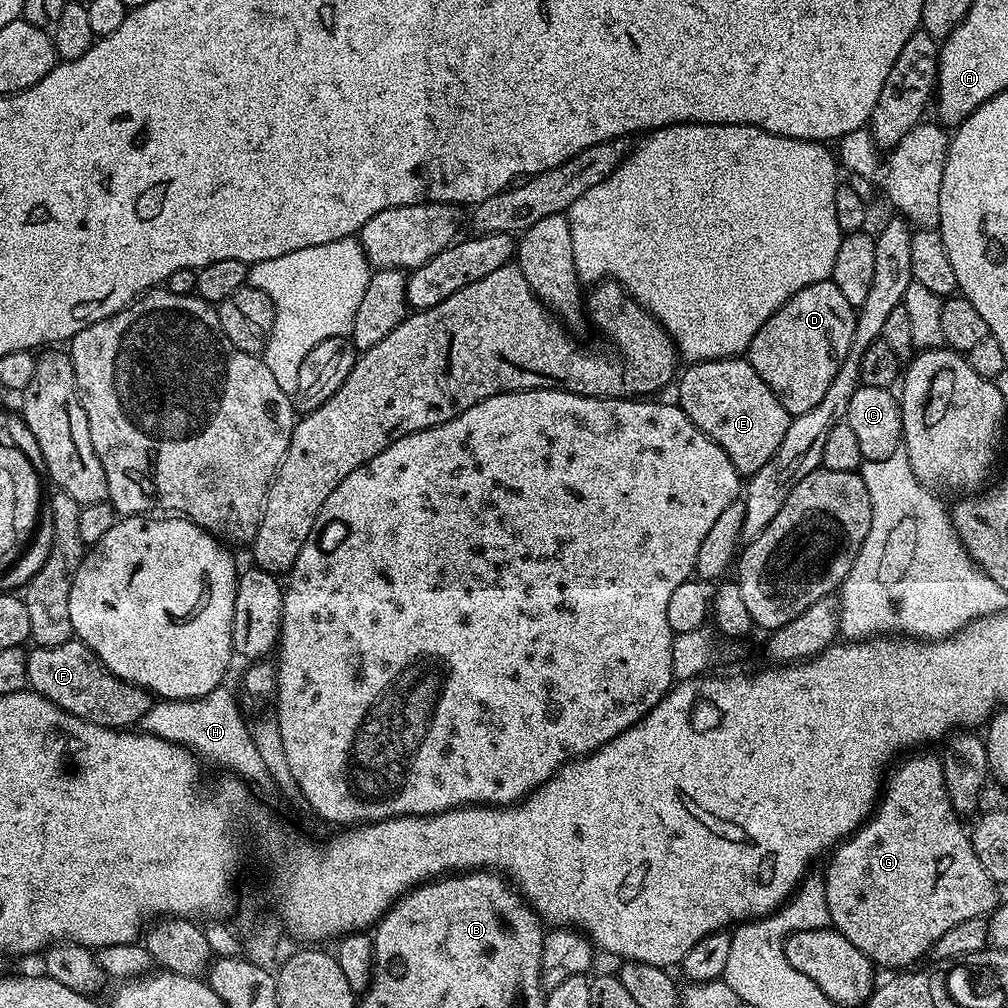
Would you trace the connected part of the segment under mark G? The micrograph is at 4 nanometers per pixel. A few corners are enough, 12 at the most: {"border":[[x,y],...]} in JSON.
{"border":[[939,755],[891,769],[823,873],[831,927],[904,970],[998,885]]}

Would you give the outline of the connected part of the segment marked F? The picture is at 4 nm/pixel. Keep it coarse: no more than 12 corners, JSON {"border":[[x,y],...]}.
{"border":[[81,640],[33,647],[31,691],[103,728],[154,703]]}

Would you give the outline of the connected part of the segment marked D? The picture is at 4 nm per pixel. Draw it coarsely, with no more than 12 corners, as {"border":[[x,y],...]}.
{"border":[[829,278],[754,334],[748,364],[789,417],[848,357],[857,309]]}

